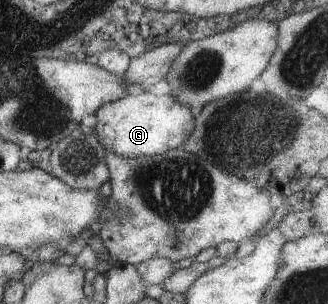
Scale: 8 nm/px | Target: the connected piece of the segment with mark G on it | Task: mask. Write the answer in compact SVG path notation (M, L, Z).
M149 90L133 91L126 97L104 104L95 115L97 122L92 133L97 134L107 151L128 159L162 155L168 150L177 149L195 126L193 112L187 105L171 94L155 95Z

